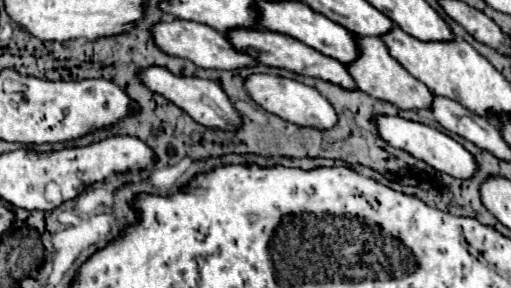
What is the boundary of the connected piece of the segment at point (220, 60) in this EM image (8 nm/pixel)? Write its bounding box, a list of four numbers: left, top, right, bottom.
[152,20,258,70]

